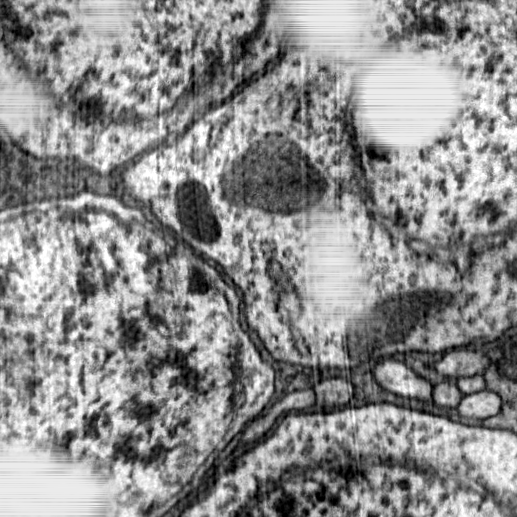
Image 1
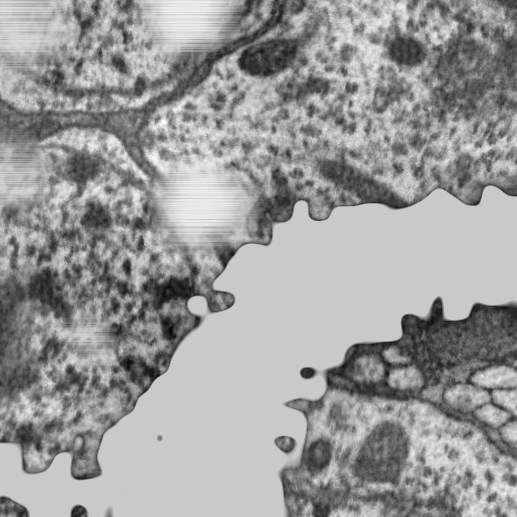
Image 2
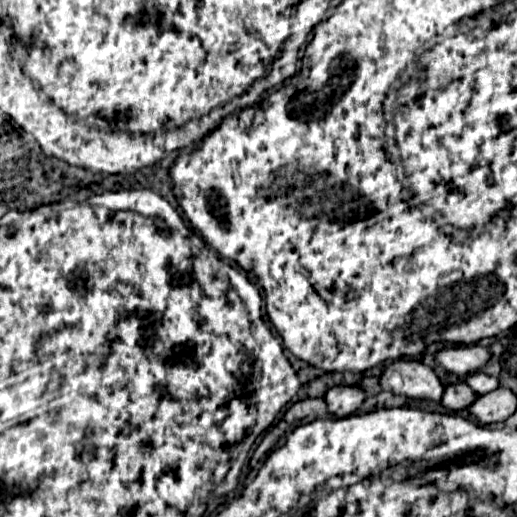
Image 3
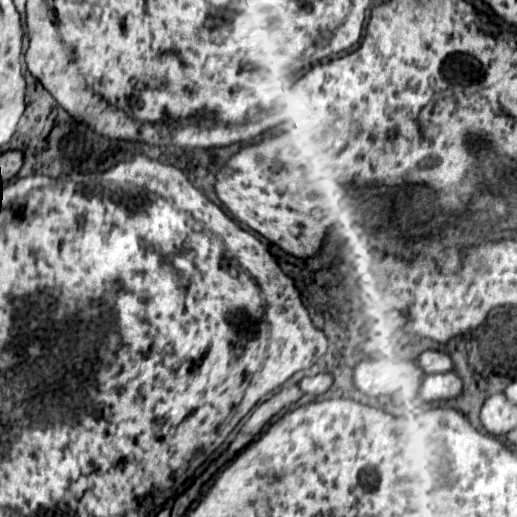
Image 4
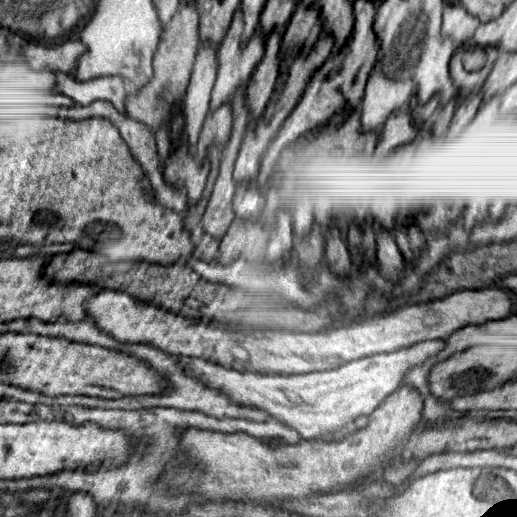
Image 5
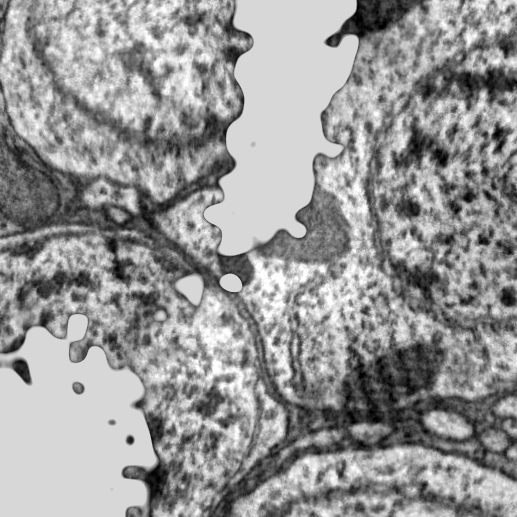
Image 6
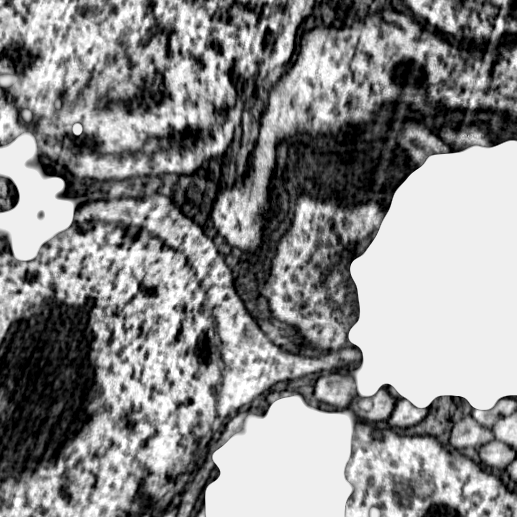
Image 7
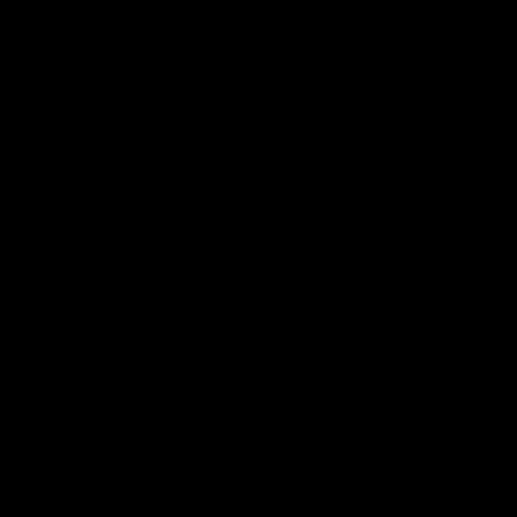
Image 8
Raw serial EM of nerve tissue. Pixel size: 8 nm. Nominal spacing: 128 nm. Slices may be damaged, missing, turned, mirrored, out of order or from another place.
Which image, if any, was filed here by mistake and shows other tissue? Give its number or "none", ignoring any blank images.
5

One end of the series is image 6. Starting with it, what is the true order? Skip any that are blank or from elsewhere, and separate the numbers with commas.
6, 1, 3, 2, 4, 7

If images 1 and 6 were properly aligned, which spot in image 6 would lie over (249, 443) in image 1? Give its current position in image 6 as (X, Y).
(260, 476)

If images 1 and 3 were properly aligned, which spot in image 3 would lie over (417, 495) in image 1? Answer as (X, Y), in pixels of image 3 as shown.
(440, 499)

